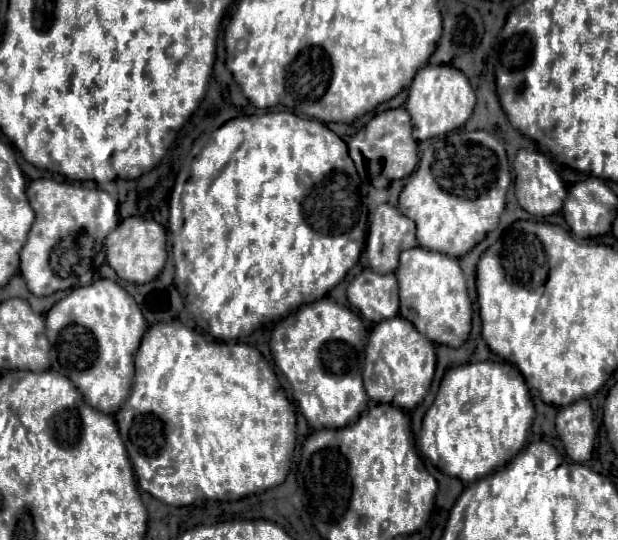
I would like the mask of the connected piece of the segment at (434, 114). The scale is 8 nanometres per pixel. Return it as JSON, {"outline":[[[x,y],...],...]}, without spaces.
{"outline":[[[428,64],[420,68],[416,78],[412,80],[404,108],[412,118],[412,136],[416,140],[428,140],[464,126],[464,122],[472,114],[474,104],[476,96],[468,84],[468,78],[458,68]]]}

